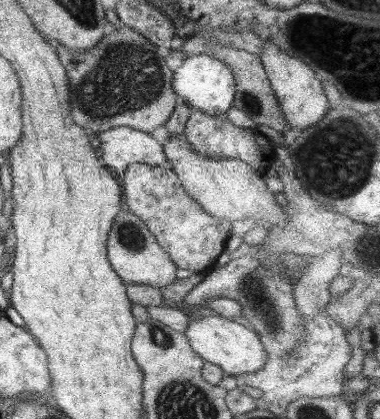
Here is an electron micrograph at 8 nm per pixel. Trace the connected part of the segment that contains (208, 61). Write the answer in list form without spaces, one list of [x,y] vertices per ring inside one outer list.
[[[208,53],[190,55],[173,71],[171,86],[174,94],[184,100],[190,110],[200,110],[210,117],[226,114],[232,107],[235,82],[229,66],[212,58]]]

